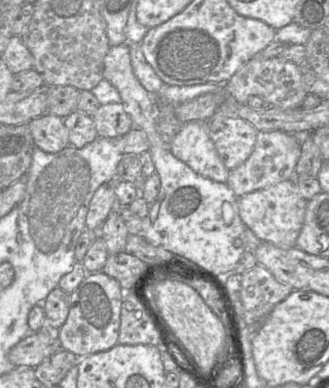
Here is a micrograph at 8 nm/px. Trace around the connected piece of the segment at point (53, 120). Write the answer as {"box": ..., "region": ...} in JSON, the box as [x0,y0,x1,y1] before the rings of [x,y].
{"box":[28,113,70,153],"region":[[[45,113],[28,123],[36,147],[46,153],[56,153],[70,145],[63,118]]]}

